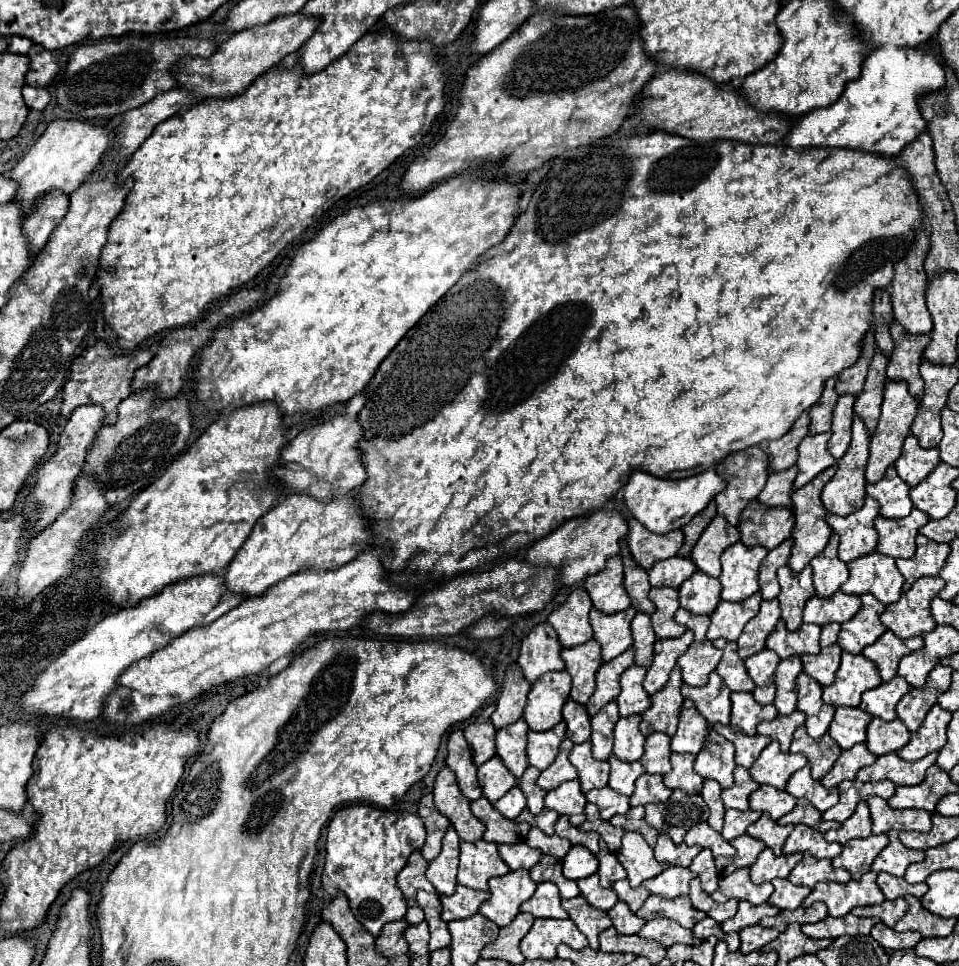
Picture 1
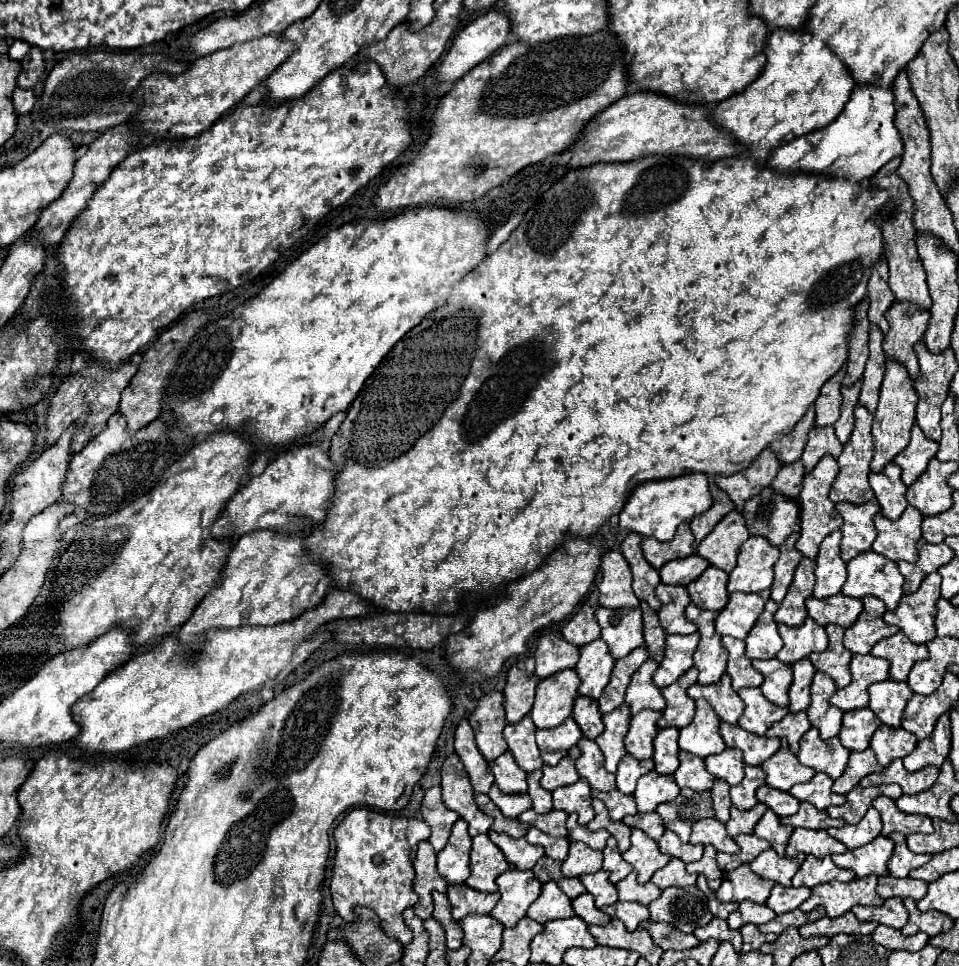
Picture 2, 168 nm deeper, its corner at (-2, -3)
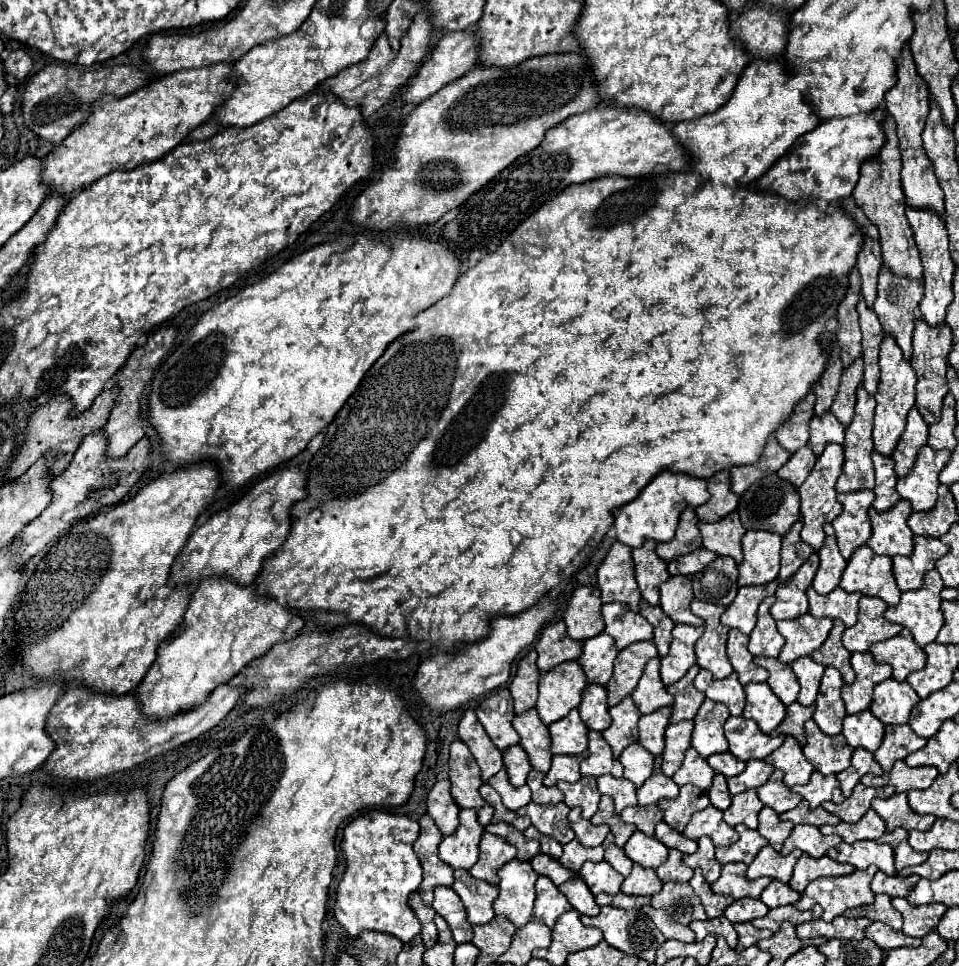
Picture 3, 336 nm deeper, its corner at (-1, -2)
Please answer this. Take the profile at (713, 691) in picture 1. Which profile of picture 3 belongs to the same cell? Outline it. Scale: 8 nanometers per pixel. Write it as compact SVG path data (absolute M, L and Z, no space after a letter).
M701 669L699 675L695 677L693 685L705 697L727 705L727 709L729 709L731 715L741 715L741 711L745 707L745 691L743 691L743 685L739 683L739 679L737 679L735 673L731 673L725 679L713 679L709 671Z

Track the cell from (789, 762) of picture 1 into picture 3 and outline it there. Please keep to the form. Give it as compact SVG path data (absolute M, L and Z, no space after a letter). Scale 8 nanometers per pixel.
M785 737L785 743L773 751L771 755L765 757L765 763L773 765L775 769L781 769L785 773L783 777L783 783L787 787L793 787L793 785L803 785L803 783L809 783L809 777L813 773L813 765L805 759L799 743L791 737Z

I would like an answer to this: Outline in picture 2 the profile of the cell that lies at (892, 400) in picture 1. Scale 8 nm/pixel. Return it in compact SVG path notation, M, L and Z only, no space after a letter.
M888 360L884 382L880 388L880 402L874 412L874 424L872 424L872 438L874 438L872 472L880 472L888 462L894 460L896 454L900 454L908 446L910 428L914 420L916 420L916 392L912 380L900 362Z

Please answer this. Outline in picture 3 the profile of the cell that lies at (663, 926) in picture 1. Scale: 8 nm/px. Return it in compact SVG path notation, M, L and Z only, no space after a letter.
M645 907L643 911L657 925L657 929L665 935L665 939L677 939L677 941L683 941L683 943L693 943L695 941L695 933L689 927L675 923L665 911L661 911L661 909L657 911L657 909L651 909L651 907Z

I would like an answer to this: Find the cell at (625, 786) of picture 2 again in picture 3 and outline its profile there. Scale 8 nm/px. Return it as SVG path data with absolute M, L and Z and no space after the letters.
M633 743L631 747L623 749L621 757L619 757L625 773L623 777L629 779L635 787L639 787L653 771L653 757L649 751L643 751L643 747L639 743Z

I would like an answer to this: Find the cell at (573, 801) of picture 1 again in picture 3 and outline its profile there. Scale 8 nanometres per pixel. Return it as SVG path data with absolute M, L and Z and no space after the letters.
M581 777L577 783L565 783L559 781L557 787L563 791L567 807L581 807L583 819L591 819L597 811L601 793L597 791L597 783L593 777Z

